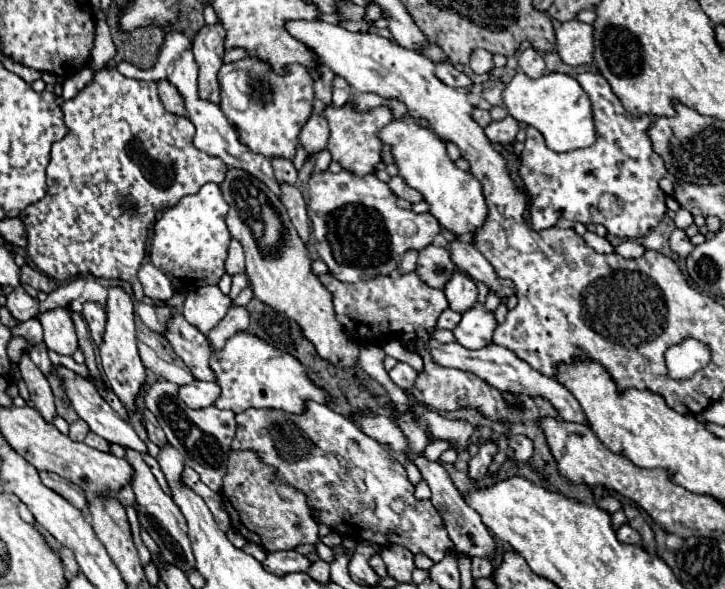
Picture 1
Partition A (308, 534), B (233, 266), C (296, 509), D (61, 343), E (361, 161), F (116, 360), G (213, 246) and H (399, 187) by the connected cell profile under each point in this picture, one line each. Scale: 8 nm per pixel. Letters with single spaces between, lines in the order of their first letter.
A C
B
D
E
F
G
H

